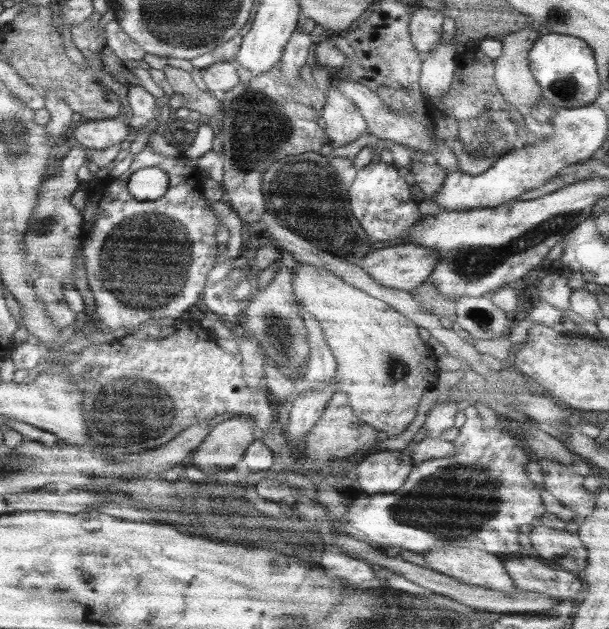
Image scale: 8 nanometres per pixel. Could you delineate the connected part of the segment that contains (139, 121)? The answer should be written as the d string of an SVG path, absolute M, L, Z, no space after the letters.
M142 86L130 87L124 103L131 109L128 125L133 133L139 132L142 127L160 115L156 98Z

